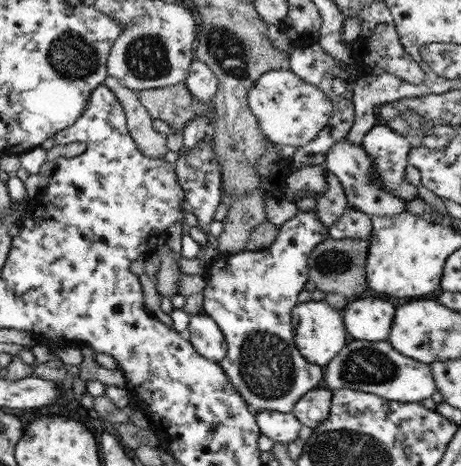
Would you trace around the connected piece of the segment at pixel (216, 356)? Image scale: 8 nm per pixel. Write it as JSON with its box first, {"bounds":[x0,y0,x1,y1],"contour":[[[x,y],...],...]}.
{"bounds":[186,312,227,362],"contour":[[[201,312],[190,315],[189,329],[186,335],[193,347],[203,357],[219,362],[226,356],[227,342],[221,328],[215,324],[213,318]]]}

